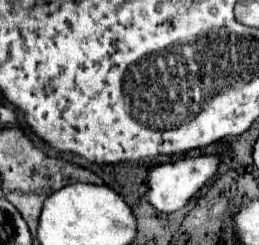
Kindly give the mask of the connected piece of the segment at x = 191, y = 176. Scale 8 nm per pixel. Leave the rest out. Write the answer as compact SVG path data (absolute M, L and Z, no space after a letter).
M199 154L195 158L183 158L177 162L161 164L149 172L149 190L147 190L147 200L159 210L159 212L175 212L187 206L191 198L199 194L201 188L209 186L219 172L219 166L223 164L225 154Z

